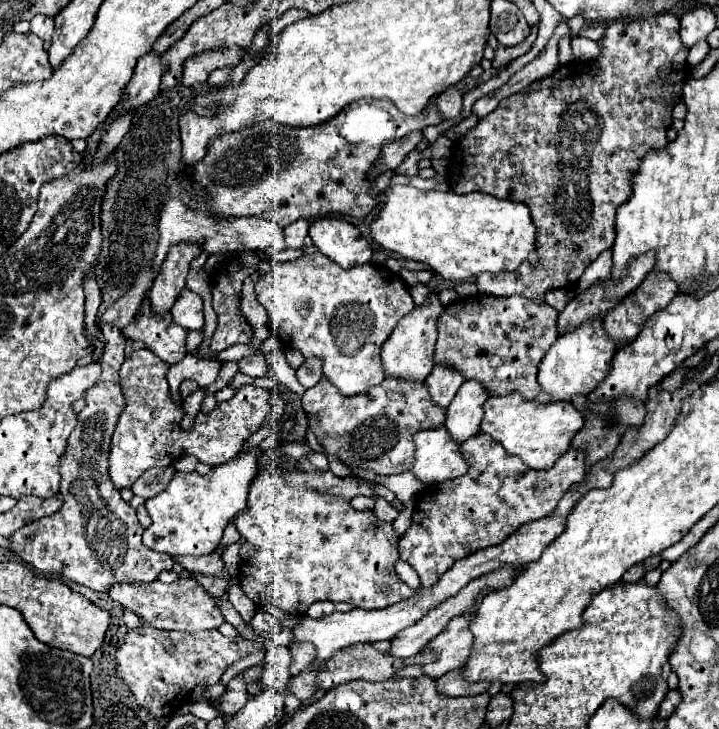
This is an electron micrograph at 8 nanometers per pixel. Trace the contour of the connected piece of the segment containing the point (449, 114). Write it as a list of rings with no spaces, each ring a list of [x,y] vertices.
[[[448,86],[438,96],[438,108],[444,114],[444,118],[458,118],[462,108],[462,90],[458,90],[456,86]]]

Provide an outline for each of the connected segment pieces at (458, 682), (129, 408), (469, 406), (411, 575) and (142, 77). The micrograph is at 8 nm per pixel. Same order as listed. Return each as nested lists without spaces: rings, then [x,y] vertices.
[[[452,670],[444,676],[440,676],[436,680],[438,684],[438,692],[446,694],[446,696],[476,696],[482,692],[488,692],[490,682],[480,682],[480,684],[470,684],[468,680],[464,680],[462,670]]]
[[[136,350],[120,368],[120,384],[126,396],[126,408],[120,414],[118,426],[110,444],[110,480],[118,490],[130,488],[148,468],[170,466],[172,454],[194,456],[208,466],[224,464],[240,452],[244,440],[248,440],[260,426],[264,426],[270,414],[270,394],[264,388],[244,386],[228,402],[218,402],[210,414],[198,414],[190,430],[182,430],[180,422],[184,410],[170,398],[166,382],[168,364],[156,360],[148,350]]]
[[[466,380],[458,388],[452,404],[446,410],[448,416],[444,422],[454,440],[464,442],[478,434],[482,422],[482,404],[488,396],[490,394],[480,380]]]
[[[398,560],[394,568],[396,568],[396,574],[400,576],[400,580],[406,582],[410,588],[414,588],[414,590],[420,590],[420,588],[422,588],[422,586],[420,586],[420,578],[416,576],[416,572],[414,572],[406,562]]]
[[[160,54],[142,56],[134,68],[132,80],[122,90],[122,98],[110,112],[108,120],[120,112],[128,112],[156,98],[160,94],[160,72],[164,72],[164,68],[160,68]]]

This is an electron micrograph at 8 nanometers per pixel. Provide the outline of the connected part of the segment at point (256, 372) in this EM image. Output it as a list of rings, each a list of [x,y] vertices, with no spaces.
[[[252,354],[252,356],[244,356],[242,360],[238,360],[238,366],[240,366],[240,372],[244,372],[246,376],[254,376],[254,378],[260,378],[260,376],[266,376],[270,366],[264,358],[264,354]]]

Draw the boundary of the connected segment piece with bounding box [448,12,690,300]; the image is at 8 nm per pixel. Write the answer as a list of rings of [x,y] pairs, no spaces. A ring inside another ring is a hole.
[[[672,12],[644,20],[612,22],[598,40],[600,54],[594,60],[574,60],[558,66],[554,74],[532,82],[522,94],[504,98],[492,114],[480,118],[478,124],[456,142],[448,170],[450,188],[458,194],[478,190],[496,198],[522,202],[530,208],[538,228],[536,252],[540,264],[522,264],[514,272],[484,272],[476,278],[480,292],[496,296],[520,294],[530,300],[544,300],[546,290],[566,288],[578,282],[586,266],[602,250],[612,248],[616,238],[616,210],[632,196],[630,176],[648,150],[666,148],[672,110],[682,100],[682,86],[690,78],[690,66],[686,62],[690,48],[684,48],[678,28],[680,20]]]

